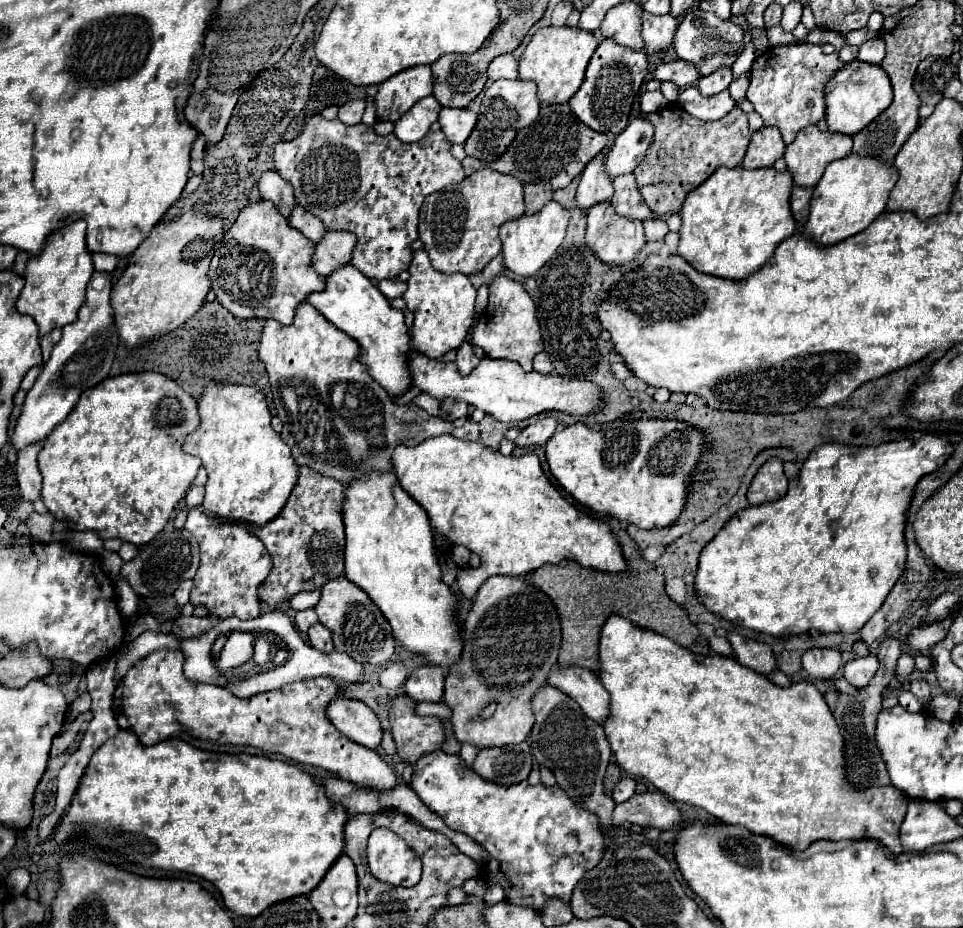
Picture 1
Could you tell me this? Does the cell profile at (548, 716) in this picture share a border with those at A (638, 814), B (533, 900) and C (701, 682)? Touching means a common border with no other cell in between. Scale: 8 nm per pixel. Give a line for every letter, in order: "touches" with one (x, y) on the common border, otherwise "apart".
A: touches (610, 818)
B: touches (580, 807)
C: touches (607, 740)

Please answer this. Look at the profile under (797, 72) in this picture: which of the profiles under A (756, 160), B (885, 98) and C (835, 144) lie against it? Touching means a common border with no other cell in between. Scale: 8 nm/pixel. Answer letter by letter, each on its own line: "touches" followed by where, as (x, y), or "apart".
A: touches (779, 132)
B: touches (823, 89)
C: touches (799, 131)

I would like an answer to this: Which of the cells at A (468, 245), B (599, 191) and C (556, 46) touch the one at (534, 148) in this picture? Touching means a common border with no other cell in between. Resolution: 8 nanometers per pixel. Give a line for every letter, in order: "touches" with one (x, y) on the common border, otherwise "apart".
A: touches (497, 172)
B: touches (587, 164)
C: touches (554, 102)

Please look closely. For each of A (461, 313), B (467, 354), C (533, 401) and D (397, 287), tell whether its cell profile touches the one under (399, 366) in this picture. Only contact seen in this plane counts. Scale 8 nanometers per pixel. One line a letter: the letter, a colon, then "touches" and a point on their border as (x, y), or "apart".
A: touches (410, 339)
B: apart
C: touches (408, 367)
D: touches (381, 292)

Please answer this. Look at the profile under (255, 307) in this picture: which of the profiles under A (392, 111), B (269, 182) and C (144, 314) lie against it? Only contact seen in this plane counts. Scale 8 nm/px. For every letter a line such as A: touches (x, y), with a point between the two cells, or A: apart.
A: apart
B: touches (275, 207)
C: touches (211, 259)

